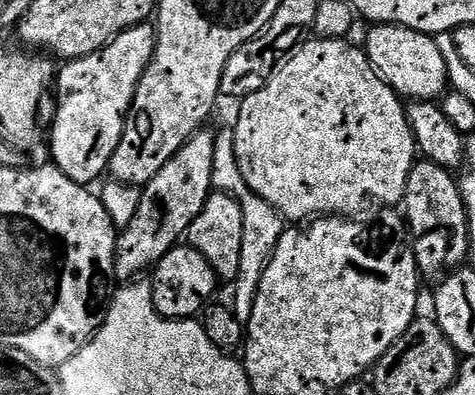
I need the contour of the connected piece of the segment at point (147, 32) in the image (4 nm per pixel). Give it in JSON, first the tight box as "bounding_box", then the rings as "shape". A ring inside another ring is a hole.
{"bounding_box":[50,24,157,184],"shape":[[[140,24],[123,30],[112,38],[107,45],[97,52],[86,54],[84,58],[77,58],[66,63],[67,66],[58,71],[57,86],[59,84],[59,103],[55,106],[55,119],[51,122],[51,158],[50,161],[65,172],[75,182],[91,184],[95,173],[108,173],[111,157],[121,140],[123,130],[127,126],[127,119],[135,101],[135,89],[143,79],[151,57],[155,55],[157,34],[150,25]]]}

